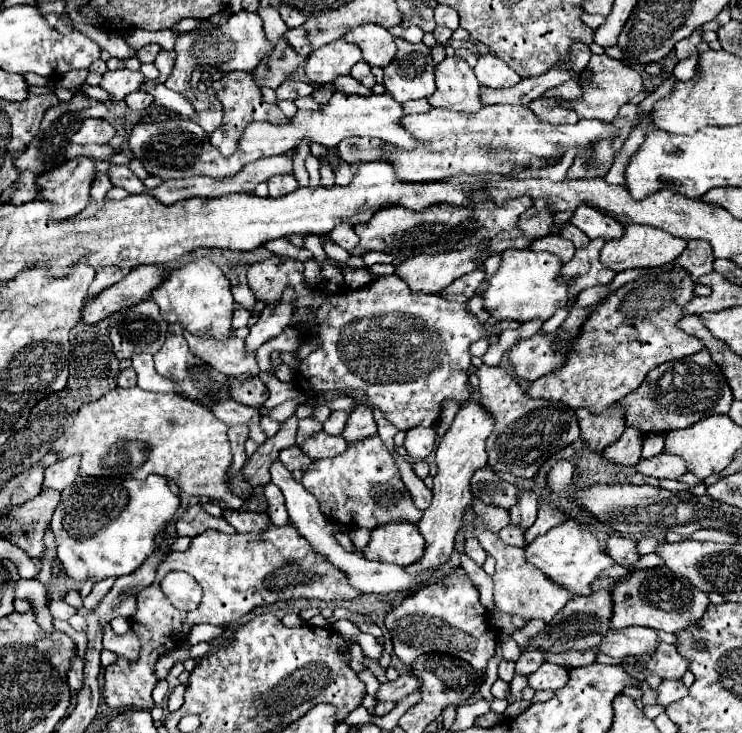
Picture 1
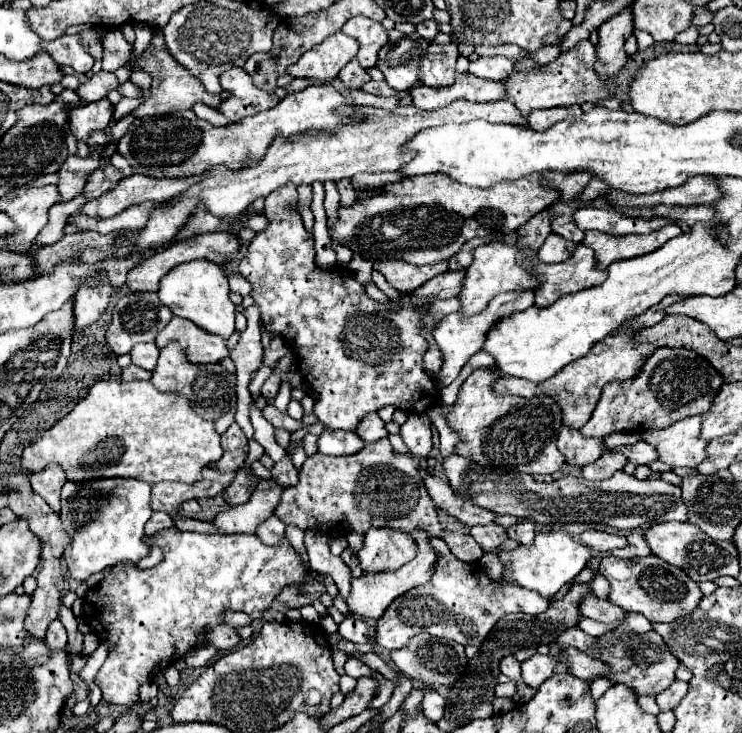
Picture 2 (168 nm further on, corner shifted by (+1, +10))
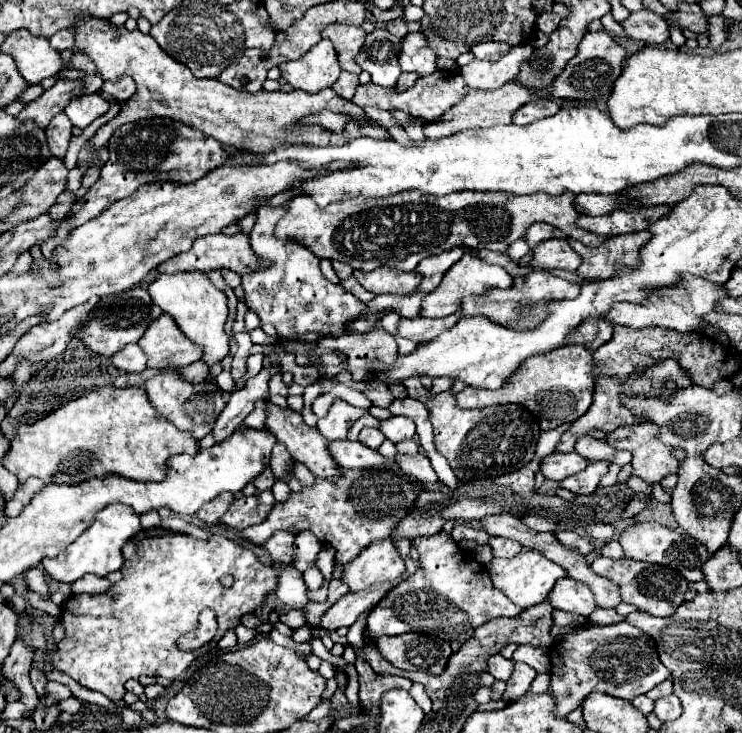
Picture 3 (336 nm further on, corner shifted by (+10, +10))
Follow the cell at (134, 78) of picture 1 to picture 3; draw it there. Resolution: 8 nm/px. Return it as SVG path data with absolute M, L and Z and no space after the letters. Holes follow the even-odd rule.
M71 79L57 81L37 101L31 101L19 115L33 117L33 121L37 121L45 129L49 121L69 105L71 99L83 95L83 89L85 85L81 81L71 81Z

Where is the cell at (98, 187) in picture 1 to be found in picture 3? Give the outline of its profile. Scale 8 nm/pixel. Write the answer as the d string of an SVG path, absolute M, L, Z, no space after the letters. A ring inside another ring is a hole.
M57 157L41 165L41 169L37 171L37 177L33 177L33 181L27 181L23 185L25 205L17 209L17 217L13 217L13 225L17 225L17 221L33 219L33 217L39 217L43 211L49 211L55 205L57 195L65 191L67 173L69 171L65 163Z

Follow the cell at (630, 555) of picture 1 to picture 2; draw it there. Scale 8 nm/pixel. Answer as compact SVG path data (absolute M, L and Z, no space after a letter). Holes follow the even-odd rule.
M584 531L578 535L578 539L596 553L610 553L618 547L626 547L626 537L604 533L604 531Z

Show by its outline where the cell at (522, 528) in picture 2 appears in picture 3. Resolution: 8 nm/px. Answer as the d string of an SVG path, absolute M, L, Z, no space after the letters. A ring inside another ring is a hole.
M491 539L489 547L493 549L495 557L513 557L513 555L521 553L521 549L523 549L519 543L509 541L509 539Z

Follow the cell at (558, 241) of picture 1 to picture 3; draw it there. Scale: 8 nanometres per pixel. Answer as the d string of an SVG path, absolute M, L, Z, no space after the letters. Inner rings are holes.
M567 239L541 241L533 247L533 259L529 261L529 267L533 269L563 269L569 273L577 273L579 265L581 259L577 259L577 253L573 253Z

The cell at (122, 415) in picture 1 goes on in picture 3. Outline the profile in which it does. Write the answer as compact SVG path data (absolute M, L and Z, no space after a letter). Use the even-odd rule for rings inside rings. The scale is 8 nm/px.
M99 387L95 391L89 391L87 395L65 403L57 411L49 413L41 421L35 421L33 425L21 425L17 429L17 435L11 443L9 453L5 455L5 469L11 471L19 483L25 483L29 477L39 477L45 483L67 483L77 485L91 477L111 477L121 475L131 481L163 481L169 471L169 457L189 453L199 453L199 441L187 433L179 431L171 421L161 417L155 407L151 405L147 393L143 387Z

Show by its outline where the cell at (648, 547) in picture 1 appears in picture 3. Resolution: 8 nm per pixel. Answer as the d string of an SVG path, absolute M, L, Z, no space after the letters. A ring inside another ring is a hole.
M607 541L603 547L601 547L601 555L603 557L609 557L609 559L623 559L623 547L619 545L619 541Z

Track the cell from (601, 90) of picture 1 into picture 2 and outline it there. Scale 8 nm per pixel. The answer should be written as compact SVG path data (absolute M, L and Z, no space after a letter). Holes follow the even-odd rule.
M586 39L582 45L574 45L570 53L560 53L558 59L552 63L542 65L540 69L518 73L514 71L506 81L506 101L514 103L518 111L528 117L532 109L550 109L550 107L566 107L566 105L582 105L586 101L594 103L600 99L606 99L614 93L614 87L608 81L600 81L598 75L594 73L594 59L596 59L596 49L594 45Z

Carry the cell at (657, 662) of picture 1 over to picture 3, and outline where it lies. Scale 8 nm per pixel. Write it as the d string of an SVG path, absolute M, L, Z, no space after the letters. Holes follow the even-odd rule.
M627 621L605 627L579 627L563 641L551 645L551 663L549 693L557 701L557 717L567 717L569 711L595 691L631 701L671 677L669 669L659 661L655 641Z

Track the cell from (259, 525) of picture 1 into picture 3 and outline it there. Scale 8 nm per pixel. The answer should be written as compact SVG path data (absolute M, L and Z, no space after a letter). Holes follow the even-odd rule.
M275 531L265 543L263 549L271 555L273 561L277 563L291 563L291 555L293 555L293 533L285 533L285 531Z

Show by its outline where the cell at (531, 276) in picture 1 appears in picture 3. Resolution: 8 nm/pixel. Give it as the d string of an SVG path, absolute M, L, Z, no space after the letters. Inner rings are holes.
M465 253L443 277L439 287L431 291L421 307L421 317L447 317L453 315L461 309L461 299L467 295L481 295L487 289L511 289L513 287L513 277L507 275L507 271L499 265L491 265L475 255Z

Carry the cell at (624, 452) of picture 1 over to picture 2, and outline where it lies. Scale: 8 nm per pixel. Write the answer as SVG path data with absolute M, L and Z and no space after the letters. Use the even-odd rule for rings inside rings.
M604 453L598 461L586 465L582 469L582 479L586 481L602 481L612 477L626 465L626 457L622 453Z

